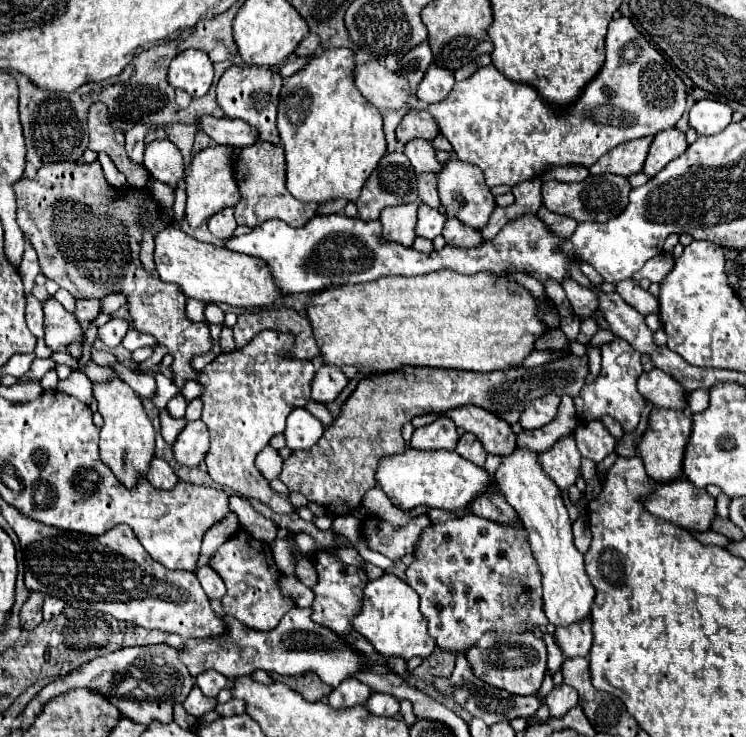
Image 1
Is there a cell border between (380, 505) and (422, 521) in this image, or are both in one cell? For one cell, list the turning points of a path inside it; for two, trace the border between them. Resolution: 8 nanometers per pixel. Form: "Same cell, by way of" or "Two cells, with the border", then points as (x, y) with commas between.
Two cells, with the border (367, 514), (376, 516), (379, 520), (388, 522), (395, 528), (402, 528), (411, 520), (417, 518), (417, 516), (426, 513)

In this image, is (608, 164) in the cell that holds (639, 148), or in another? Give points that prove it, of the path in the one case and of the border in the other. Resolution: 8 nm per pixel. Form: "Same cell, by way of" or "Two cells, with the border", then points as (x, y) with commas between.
Same cell, by way of (632, 157)

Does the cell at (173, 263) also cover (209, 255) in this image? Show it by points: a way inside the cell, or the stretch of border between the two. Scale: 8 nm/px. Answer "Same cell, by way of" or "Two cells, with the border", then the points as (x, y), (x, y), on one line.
Same cell, by way of (173, 260)

